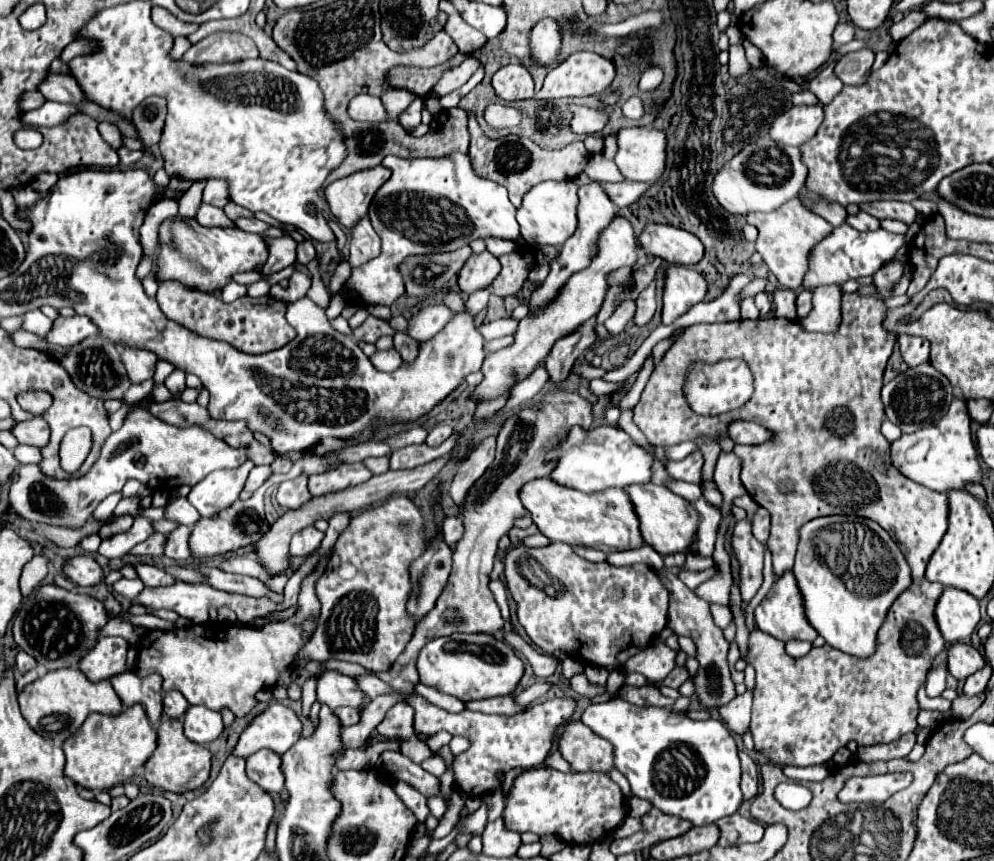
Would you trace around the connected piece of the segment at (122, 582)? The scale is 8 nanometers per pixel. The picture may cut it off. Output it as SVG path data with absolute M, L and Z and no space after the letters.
M119 579L117 583L113 583L113 589L125 597L125 601L133 601L137 597L137 593L143 589L145 585L139 579Z

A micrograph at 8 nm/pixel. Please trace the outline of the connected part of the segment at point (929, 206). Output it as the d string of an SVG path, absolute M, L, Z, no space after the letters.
M921 198L912 201L911 204L915 207L915 209L917 209L925 216L932 215L933 213L938 213L937 206L933 201L929 201Z

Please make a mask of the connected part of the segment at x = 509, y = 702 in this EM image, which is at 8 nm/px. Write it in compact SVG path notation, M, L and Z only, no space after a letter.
M491 697L491 699L481 699L481 701L467 701L465 709L469 711L479 711L479 713L497 713L497 715L517 715L527 711L527 705L515 703L515 699L509 697Z

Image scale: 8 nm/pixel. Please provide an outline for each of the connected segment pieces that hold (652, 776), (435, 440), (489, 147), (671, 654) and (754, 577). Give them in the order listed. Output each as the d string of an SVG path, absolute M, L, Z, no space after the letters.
M613 697L603 703L593 703L585 709L581 721L591 727L599 737L607 739L615 747L615 767L629 779L635 797L651 801L657 809L669 815L689 819L693 825L709 825L721 817L733 815L743 803L741 793L741 763L739 749L733 733L719 719L693 721L685 713L675 713L669 707L633 705L625 699Z
M437 425L437 427L427 435L425 443L427 443L429 447L437 447L437 445L441 445L451 433L453 433L453 429L451 429L449 425Z
M469 113L469 133L471 133L469 157L471 157L475 173L479 177L485 177L489 181L503 185L509 191L509 199L515 207L521 207L523 193L529 191L533 185L539 185L541 181L547 181L547 179L573 179L583 171L583 167L591 159L591 153L585 149L581 141L575 141L559 151L549 151L549 149L539 147L531 139L525 139L519 135L499 137L497 141L489 139L481 131L473 113Z
M655 641L649 645L649 649L643 649L637 653L637 657L629 659L629 665L625 665L623 675L627 673L643 673L651 683L661 681L667 677L667 673L675 667L675 651L671 651L663 641Z
M739 521L733 529L733 549L741 563L741 597L751 601L763 583L765 545L753 537L747 521Z

